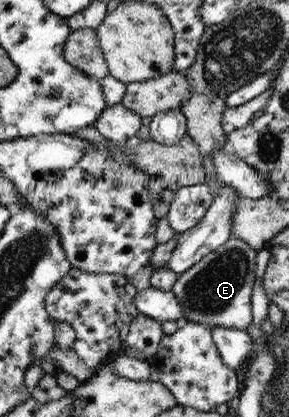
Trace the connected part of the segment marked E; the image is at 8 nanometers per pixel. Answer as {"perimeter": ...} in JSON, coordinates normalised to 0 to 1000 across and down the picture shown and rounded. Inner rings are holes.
{"perimeter":[[[796,571],[779,585],[696,616],[654,647],[626,655],[599,686],[595,700],[626,739],[640,772],[702,779],[737,789],[806,787],[855,794],[872,777],[872,712],[886,681],[886,597],[837,576]]]}

